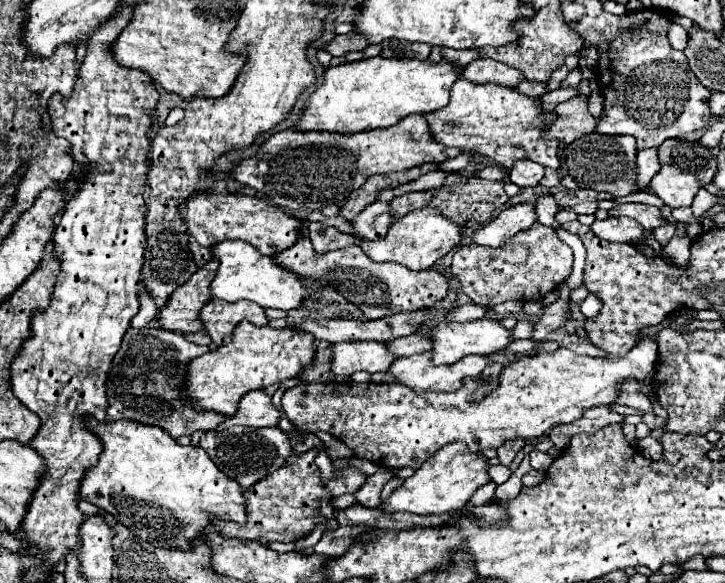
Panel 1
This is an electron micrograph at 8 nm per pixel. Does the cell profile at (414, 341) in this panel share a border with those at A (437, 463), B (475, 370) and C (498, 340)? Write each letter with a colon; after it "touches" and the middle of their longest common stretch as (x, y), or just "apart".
A: apart
B: touches (412, 354)
C: touches (430, 344)

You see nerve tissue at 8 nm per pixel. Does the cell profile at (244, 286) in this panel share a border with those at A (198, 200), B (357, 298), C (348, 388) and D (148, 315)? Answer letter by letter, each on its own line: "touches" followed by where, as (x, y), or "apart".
A: touches (240, 240)
B: touches (289, 269)
C: apart
D: apart

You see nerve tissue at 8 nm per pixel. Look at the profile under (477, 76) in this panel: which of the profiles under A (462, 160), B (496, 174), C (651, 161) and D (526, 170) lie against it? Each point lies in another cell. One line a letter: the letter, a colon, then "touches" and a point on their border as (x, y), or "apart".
A: apart
B: apart
C: apart
D: apart

